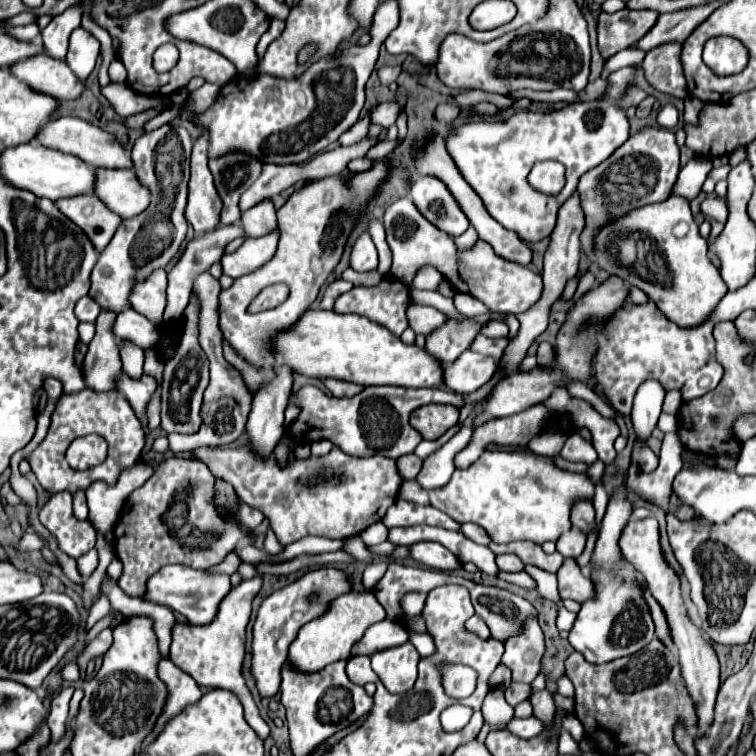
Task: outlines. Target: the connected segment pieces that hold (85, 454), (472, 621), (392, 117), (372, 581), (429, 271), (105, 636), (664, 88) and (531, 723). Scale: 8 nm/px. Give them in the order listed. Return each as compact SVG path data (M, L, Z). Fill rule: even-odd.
M98 434L80 436L70 444L66 452L66 460L76 470L88 470L100 464L102 458L106 458L106 448L108 448L106 440Z
M472 616L472 618L466 620L466 630L472 632L472 634L476 634L476 636L482 638L482 640L490 638L490 630L488 630L488 626L486 626L480 618L476 618L476 616Z
M382 102L382 104L378 104L378 106L374 108L370 120L372 120L374 124L380 124L380 126L388 128L388 126L392 126L392 124L398 120L398 116L400 116L402 110L404 110L404 108L402 108L402 104L398 104L398 102Z
M380 560L366 566L361 577L361 582L366 590L372 590L376 586L380 578L385 574L386 566L388 564L386 562L380 562Z
M422 266L422 270L418 270L418 274L414 274L412 288L436 290L440 280L442 280L442 276L438 274L438 270L434 270L434 266Z
M106 628L89 643L81 654L78 655L77 663L80 666L80 681L85 681L88 662L96 656L104 655L104 652L110 648L112 643L112 629Z
M680 42L672 44L662 44L654 50L650 50L642 62L642 70L646 76L646 82L662 92L670 94L674 98L686 98L686 78L682 74L682 64L680 64Z
M534 716L532 718L524 718L524 720L522 718L512 718L508 728L510 728L510 732L514 732L520 738L534 738L534 736L540 734L542 722L538 718L534 718Z

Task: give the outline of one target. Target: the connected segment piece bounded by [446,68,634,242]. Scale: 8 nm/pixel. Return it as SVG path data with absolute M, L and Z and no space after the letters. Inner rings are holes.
M622 68L608 78L608 98L570 104L552 114L520 110L498 122L468 122L452 126L446 134L446 150L458 164L462 178L482 198L488 214L506 230L516 232L524 242L548 238L556 226L558 208L576 190L578 178L604 162L622 142L628 140L626 112L616 104L634 80L634 68ZM540 160L556 160L566 166L566 186L560 194L548 196L534 190L526 176Z

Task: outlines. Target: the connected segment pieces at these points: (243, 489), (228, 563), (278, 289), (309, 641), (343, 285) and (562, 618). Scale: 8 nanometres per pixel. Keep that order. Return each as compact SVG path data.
M198 448L196 458L204 462L212 474L230 482L236 494L248 506L258 508L268 520L280 544L292 544L304 536L324 536L342 540L364 532L370 524L384 518L386 510L396 502L402 478L392 458L346 458L338 448L328 456L298 460L290 456L288 468L278 468L274 454L266 460L242 448Z
M230 552L218 566L212 566L210 570L208 570L208 574L216 574L216 572L226 572L226 574L234 574L236 570L238 570L238 566L240 566L240 558L234 554L234 552Z
M274 284L274 286L266 286L250 304L250 312L262 312L268 308L276 308L280 306L284 300L288 298L288 288L284 284Z
M352 590L350 594L340 594L328 606L328 610L326 610L326 614L322 614L322 618L316 618L300 628L298 638L290 646L288 660L302 672L318 672L332 662L346 660L346 658L350 658L352 646L364 636L364 630L384 618L386 618L386 612L384 612L382 604L374 598L372 592Z
M342 278L334 280L334 282L326 288L326 292L324 292L324 298L322 298L322 302L320 302L320 308L322 308L322 310L332 310L334 300L336 300L340 294L344 294L344 292L348 292L348 290L352 290L352 288L354 288L352 282L346 282L346 280L342 280Z
M564 606L560 608L560 612L558 612L558 616L556 619L556 625L559 631L570 631L572 628L572 624L574 624L574 620L576 620L576 614L572 614L572 612L568 612Z

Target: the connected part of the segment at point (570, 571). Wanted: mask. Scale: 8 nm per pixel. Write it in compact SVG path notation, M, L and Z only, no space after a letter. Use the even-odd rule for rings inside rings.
M566 558L562 568L558 570L558 584L560 584L560 596L562 600L572 598L576 602L586 602L594 598L594 584L590 578L586 578L580 572L580 566L574 558Z

